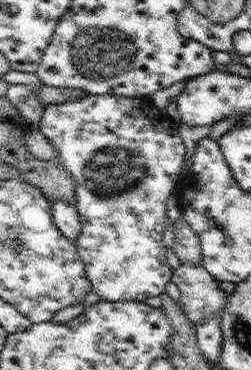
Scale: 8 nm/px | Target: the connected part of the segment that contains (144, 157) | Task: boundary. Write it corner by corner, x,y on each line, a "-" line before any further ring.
87,93
80,99
47,105
38,129
50,140
58,152
55,159
72,178
75,208
81,223
80,235
76,237
74,246
100,300
144,301
162,294
173,273
166,259
167,250
162,244
167,227
167,202
180,179
187,157
177,123
146,96
128,98

